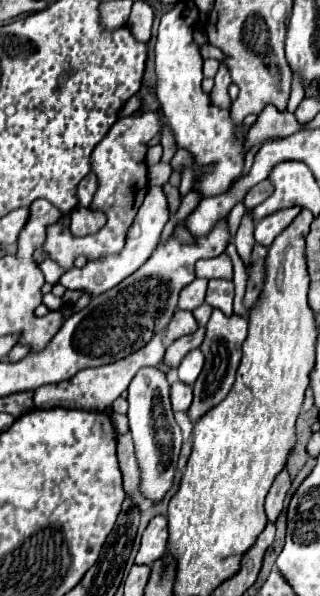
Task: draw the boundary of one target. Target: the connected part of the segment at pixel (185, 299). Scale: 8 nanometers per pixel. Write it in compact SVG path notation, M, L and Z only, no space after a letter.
M192 280L188 286L182 288L180 298L178 298L178 308L182 310L194 310L200 304L204 304L204 296L206 296L206 280Z

